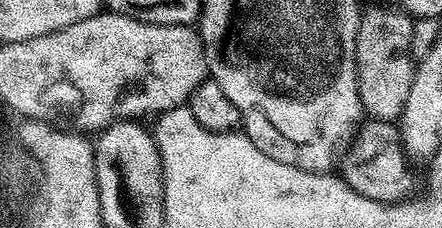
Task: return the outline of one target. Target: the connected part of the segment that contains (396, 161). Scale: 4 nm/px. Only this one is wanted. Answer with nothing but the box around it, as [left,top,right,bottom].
[340,118,409,205]

